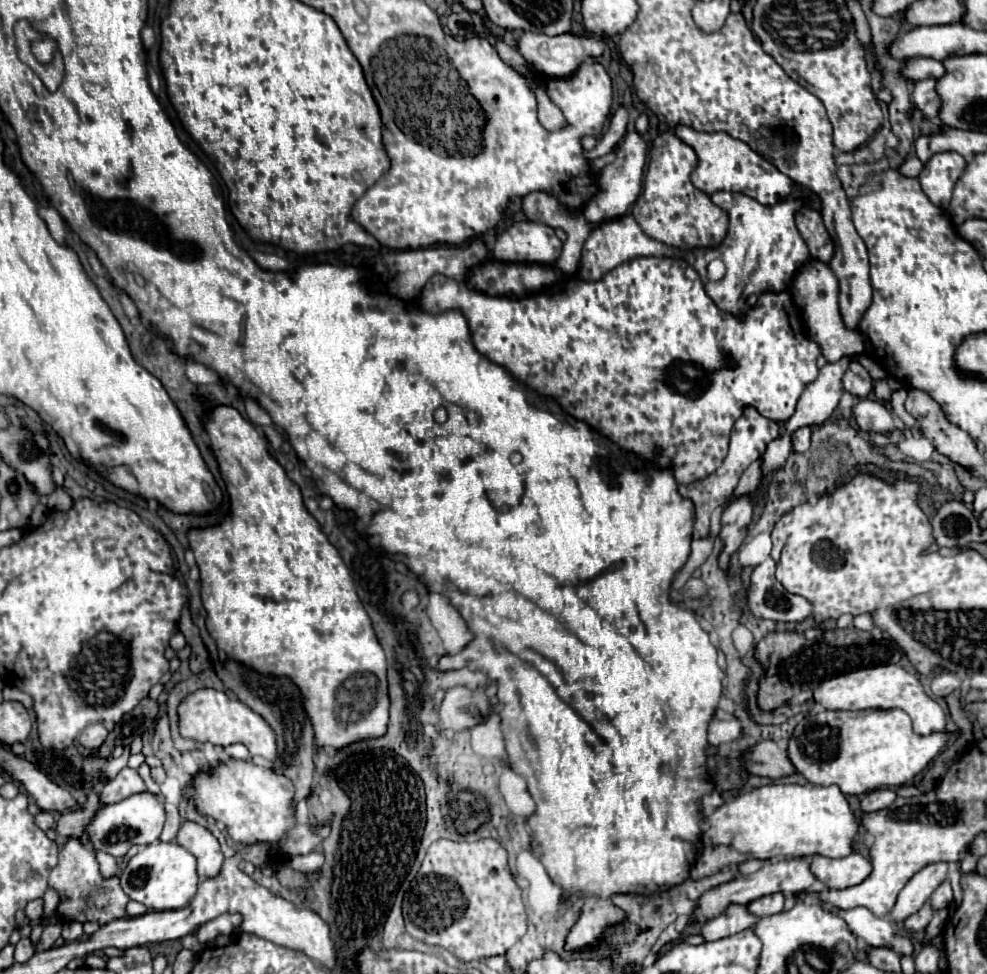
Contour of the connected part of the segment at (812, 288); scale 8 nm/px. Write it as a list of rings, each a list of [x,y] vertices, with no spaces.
[[[810,259],[808,263],[804,263],[794,277],[790,293],[794,295],[796,305],[804,311],[810,339],[814,339],[822,347],[822,353],[830,363],[836,363],[842,357],[862,355],[868,351],[866,339],[862,339],[862,335],[856,329],[848,329],[842,321],[842,315],[838,309],[838,281],[828,263],[822,263],[816,259]]]

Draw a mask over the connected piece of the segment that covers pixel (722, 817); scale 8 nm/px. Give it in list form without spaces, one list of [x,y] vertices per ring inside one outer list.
[[[762,785],[724,801],[706,819],[710,829],[704,833],[702,853],[690,871],[692,881],[710,877],[730,865],[740,865],[752,859],[764,861],[778,855],[792,859],[816,853],[824,857],[846,857],[854,849],[852,843],[858,833],[856,817],[836,785]]]

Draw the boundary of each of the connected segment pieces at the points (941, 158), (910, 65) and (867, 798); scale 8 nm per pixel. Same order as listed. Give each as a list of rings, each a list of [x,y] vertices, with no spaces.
[[[954,151],[936,153],[924,165],[918,179],[920,179],[920,185],[922,185],[924,193],[928,195],[928,199],[934,205],[940,205],[942,209],[948,209],[954,185],[956,185],[960,173],[964,171],[964,167],[966,167],[964,157],[954,153]]]
[[[916,57],[916,59],[908,59],[900,71],[900,75],[906,81],[922,81],[922,79],[938,79],[944,75],[944,67],[940,61],[934,59],[926,59],[926,57]]]
[[[878,789],[878,791],[872,791],[872,793],[866,793],[860,801],[860,809],[864,813],[868,811],[880,811],[884,807],[888,807],[892,801],[896,799],[896,793],[892,789]]]

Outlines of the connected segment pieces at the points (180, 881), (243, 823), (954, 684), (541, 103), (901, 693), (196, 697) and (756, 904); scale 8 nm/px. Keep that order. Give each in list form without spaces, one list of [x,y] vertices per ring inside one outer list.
[[[154,841],[140,847],[140,851],[128,861],[126,869],[120,875],[120,885],[130,899],[146,905],[150,911],[182,909],[190,903],[198,889],[196,859],[178,843]]]
[[[228,759],[218,761],[206,771],[198,771],[194,779],[182,789],[182,797],[190,801],[200,815],[214,817],[218,823],[224,823],[228,829],[228,835],[234,843],[252,845],[252,843],[268,843],[272,845],[270,857],[276,859],[278,853],[278,841],[282,841],[294,827],[296,827],[296,807],[294,807],[294,785],[288,777],[282,773],[276,773],[272,767],[262,767],[252,761],[240,761],[240,759]]]
[[[940,673],[932,679],[932,693],[936,697],[948,697],[958,687],[960,687],[960,677],[954,673]]]
[[[534,83],[532,89],[534,89],[534,95],[536,95],[536,99],[538,99],[538,119],[540,119],[540,123],[542,123],[548,131],[558,131],[558,129],[562,129],[564,125],[568,125],[562,109],[550,101],[550,97],[548,97],[546,91],[544,91],[544,87],[542,87],[540,83]]]
[[[898,665],[866,667],[846,675],[832,677],[814,689],[812,699],[820,703],[824,709],[832,709],[832,711],[862,711],[862,709],[892,709],[892,707],[902,709],[910,715],[914,723],[914,733],[924,737],[928,733],[944,731],[946,725],[946,711],[942,709],[942,705],[930,699],[922,683],[912,673],[904,671]]]
[[[198,689],[196,693],[188,695],[180,707],[180,733],[184,737],[196,739],[196,741],[208,741],[212,745],[232,745],[242,743],[248,747],[250,755],[258,755],[264,757],[268,761],[276,761],[276,735],[272,733],[272,727],[264,721],[264,717],[260,717],[258,713],[254,713],[252,709],[248,709],[248,705],[244,705],[238,699],[230,699],[226,693],[214,691],[214,689]]]
[[[774,893],[774,895],[766,895],[760,897],[752,903],[748,903],[748,911],[756,917],[766,917],[766,915],[776,915],[780,913],[784,907],[784,895],[782,893]]]

